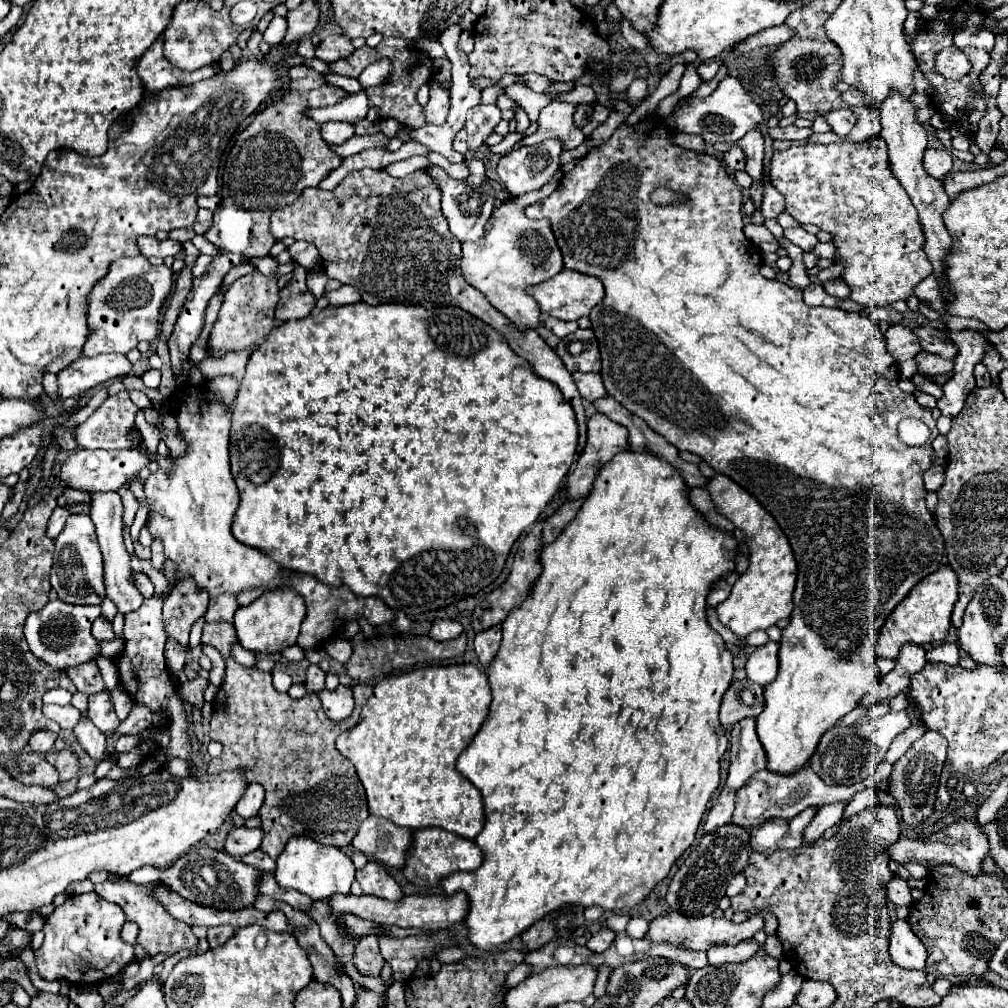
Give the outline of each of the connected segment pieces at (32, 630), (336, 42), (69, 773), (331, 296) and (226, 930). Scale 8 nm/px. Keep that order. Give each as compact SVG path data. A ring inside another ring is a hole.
M60 599L48 601L40 611L30 613L24 623L24 637L32 653L56 669L92 661L98 655L98 643L92 637L92 621L100 615L98 605L68 605Z
M338 33L338 35L328 35L324 41L320 41L320 45L316 47L316 57L326 63L332 63L338 59L346 59L352 51L354 51L354 47L352 47L350 39L344 37L342 33Z
M62 749L62 751L48 753L46 759L58 769L60 781L68 781L72 777L78 777L80 763L78 763L78 755L72 749Z
M342 285L340 289L326 293L326 297L328 297L330 305L334 305L334 307L350 305L350 303L358 303L358 301L362 301L362 299L360 299L358 289L356 289L356 287L352 287L352 285Z
M220 925L220 927L210 927L208 929L208 943L210 947L218 947L218 945L224 945L232 935L236 933L234 927L230 925Z

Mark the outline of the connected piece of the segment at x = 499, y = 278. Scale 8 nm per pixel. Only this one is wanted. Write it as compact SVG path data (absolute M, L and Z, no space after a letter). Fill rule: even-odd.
M558 171L558 175L542 189L504 201L498 209L494 209L492 217L488 219L484 237L476 243L462 245L460 269L462 269L464 279L472 287L476 287L518 329L526 329L526 327L536 329L536 325L540 323L540 309L538 309L536 301L530 299L530 295L526 293L526 287L554 277L564 267L562 253L556 245L550 221L548 219L530 219L524 213L524 209L528 205L540 201L542 197L548 197L558 187L560 177L562 177L562 173Z

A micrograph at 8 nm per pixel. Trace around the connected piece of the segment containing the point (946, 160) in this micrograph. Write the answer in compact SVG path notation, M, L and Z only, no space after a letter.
M926 151L924 153L924 169L936 177L936 179L944 179L944 175L952 169L952 157L948 151Z

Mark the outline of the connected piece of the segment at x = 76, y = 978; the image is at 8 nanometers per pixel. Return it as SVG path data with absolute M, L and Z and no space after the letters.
M94 891L82 893L82 895L70 895L66 903L57 906L47 918L43 926L44 943L36 951L38 973L46 981L70 981L74 985L96 985L108 977L120 975L126 969L126 965L134 961L134 947L120 939L120 929L126 921L124 911L116 903L104 901Z

